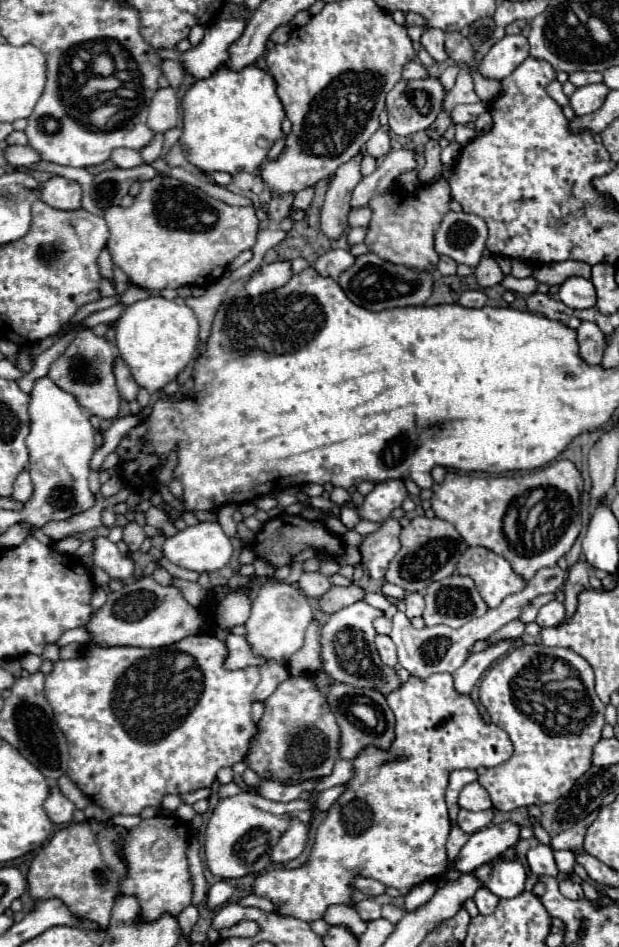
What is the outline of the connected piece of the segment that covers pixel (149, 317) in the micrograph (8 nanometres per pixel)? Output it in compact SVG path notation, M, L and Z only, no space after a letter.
M150 296L126 306L122 316L116 320L116 348L128 364L134 380L148 392L156 392L176 380L192 360L196 344L198 320L182 300Z

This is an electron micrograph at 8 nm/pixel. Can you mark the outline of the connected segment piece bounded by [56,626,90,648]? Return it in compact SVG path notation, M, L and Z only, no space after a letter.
M84 626L67 630L64 634L62 634L56 644L58 647L62 648L72 642L81 643L83 645L90 642L90 634L88 634L88 631Z

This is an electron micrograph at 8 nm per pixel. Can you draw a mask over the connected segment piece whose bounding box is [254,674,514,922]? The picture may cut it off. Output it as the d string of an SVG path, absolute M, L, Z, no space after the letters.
M434 674L426 680L410 676L410 680L402 682L398 692L390 692L386 700L396 716L394 744L390 744L386 752L382 752L382 748L366 748L358 760L352 760L354 776L346 782L346 790L318 826L314 848L304 866L296 870L278 868L262 872L254 882L254 894L276 902L280 914L294 916L304 922L322 918L330 904L350 902L350 892L346 892L346 878L358 874L374 878L384 886L400 890L404 888L404 894L408 894L424 880L436 880L446 870L446 840L450 832L450 820L444 792L450 774L460 768L492 768L504 764L514 754L510 736L506 736L506 732L496 724L484 722L476 702L468 694L462 696L460 692L454 692L450 674Z

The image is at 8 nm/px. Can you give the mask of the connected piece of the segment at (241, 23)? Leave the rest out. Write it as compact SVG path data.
M242 18L216 20L214 24L206 26L206 36L202 44L198 44L190 52L184 52L184 54L178 50L156 50L156 52L162 60L170 58L170 60L182 62L186 72L190 72L192 76L206 78L212 72L216 72L218 66L222 66L222 62L228 60L226 50L234 40L240 38L240 34L244 32L244 26L246 26L246 20Z

